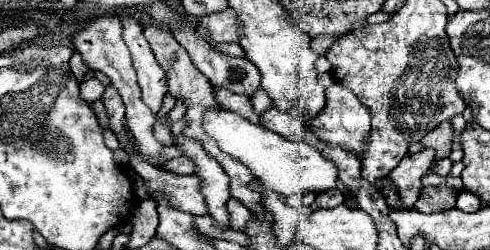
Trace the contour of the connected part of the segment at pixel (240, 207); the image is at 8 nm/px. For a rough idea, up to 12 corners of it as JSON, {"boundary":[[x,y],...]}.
{"boundary":[[227,201],[231,227],[245,229],[253,217],[241,201]]}

